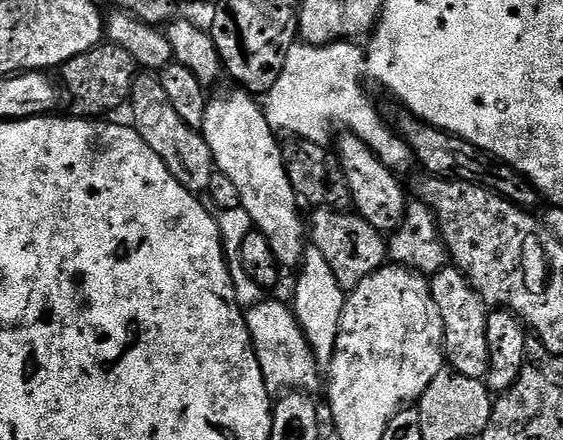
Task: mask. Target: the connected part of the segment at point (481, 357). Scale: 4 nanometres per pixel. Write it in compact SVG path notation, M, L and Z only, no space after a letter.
M452 264L444 266L438 274L432 275L429 287L445 324L446 363L463 376L483 380L489 374L491 360L491 351L487 348L487 320L490 311L485 301L475 292L464 272Z

